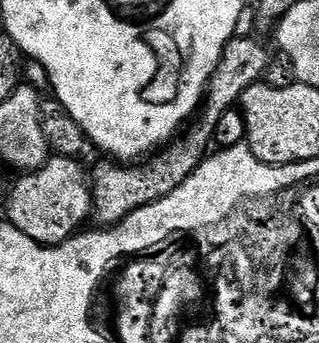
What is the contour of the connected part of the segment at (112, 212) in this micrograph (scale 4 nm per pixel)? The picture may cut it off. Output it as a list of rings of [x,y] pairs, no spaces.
[[[237,35],[226,42],[222,59],[214,75],[208,80],[206,100],[198,116],[179,134],[175,143],[169,144],[163,152],[153,156],[147,163],[113,163],[104,159],[97,167],[96,173],[94,169],[90,180],[95,220],[100,220],[97,222],[101,226],[115,227],[122,219],[126,219],[126,215],[138,211],[138,207],[146,207],[177,189],[209,152],[208,144],[213,144],[218,119],[222,119],[226,111],[237,108],[246,87],[257,84],[265,76],[269,58],[270,50],[268,51],[262,42],[255,41],[252,35]]]

